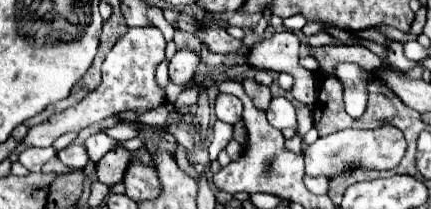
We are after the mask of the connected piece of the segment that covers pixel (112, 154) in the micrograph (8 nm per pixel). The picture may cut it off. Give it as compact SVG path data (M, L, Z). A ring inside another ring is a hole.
M141 147L137 151L129 151L129 149L113 149L109 151L99 163L97 163L97 175L99 181L113 187L115 183L123 181L123 175L127 171L127 167L131 165L131 161L139 159L139 163L143 165L151 165L151 155L147 155L147 149Z

